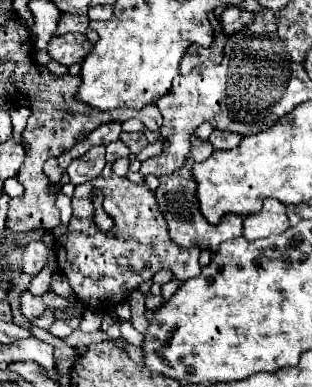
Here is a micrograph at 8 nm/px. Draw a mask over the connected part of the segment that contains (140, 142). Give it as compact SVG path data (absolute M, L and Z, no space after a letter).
M122 133L120 139L130 147L132 153L140 153L148 145L148 141L146 141L146 137L142 133Z

